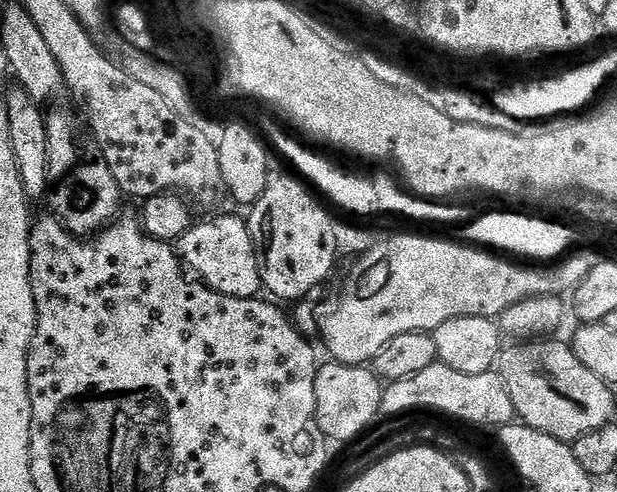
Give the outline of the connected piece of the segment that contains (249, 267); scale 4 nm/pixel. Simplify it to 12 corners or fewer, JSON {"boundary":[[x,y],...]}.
{"boundary":[[195,221],[177,239],[183,263],[216,292],[264,290],[250,223]]}

